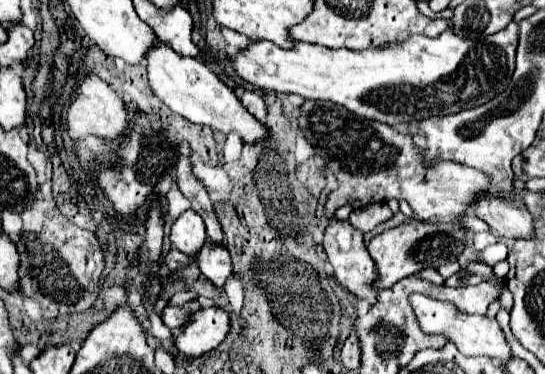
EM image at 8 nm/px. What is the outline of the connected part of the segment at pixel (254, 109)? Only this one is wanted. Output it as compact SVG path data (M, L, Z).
M247 91L243 97L241 97L241 103L247 107L247 111L251 115L255 115L257 121L265 123L267 121L267 107L265 107L265 101L261 95L253 93L253 91Z

